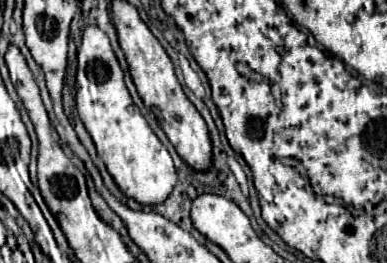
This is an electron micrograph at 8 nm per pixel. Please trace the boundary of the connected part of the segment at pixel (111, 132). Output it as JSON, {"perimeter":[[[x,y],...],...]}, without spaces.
{"perimeter":[[[87,27],[83,31],[77,61],[77,111],[99,157],[107,165],[107,171],[117,187],[127,197],[141,205],[159,205],[159,201],[165,201],[171,195],[177,181],[173,159],[151,131],[141,111],[135,107],[125,87],[123,69],[111,49],[109,37],[99,27]]]}

